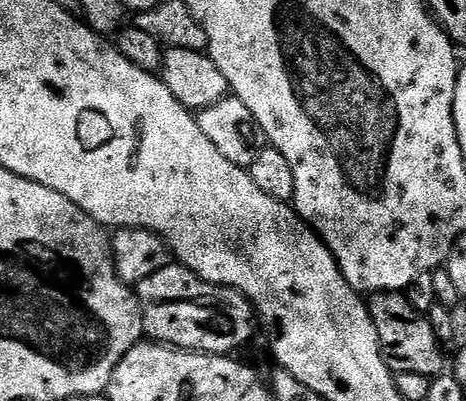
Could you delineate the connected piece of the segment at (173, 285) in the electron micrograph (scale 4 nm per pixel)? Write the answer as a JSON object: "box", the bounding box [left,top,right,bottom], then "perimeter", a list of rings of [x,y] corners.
{"box":[136,264,256,355],"perimeter":[[[171,264],[160,268],[160,272],[156,272],[152,276],[148,276],[148,280],[137,283],[136,293],[138,296],[138,304],[142,307],[142,329],[147,339],[153,340],[159,344],[168,346],[176,346],[179,350],[197,350],[200,354],[225,354],[233,355],[234,350],[238,350],[241,346],[246,346],[250,342],[250,337],[254,334],[254,318],[256,322],[256,311],[254,303],[249,298],[240,293],[238,290],[229,290],[226,286],[213,286],[212,283],[206,282],[198,274],[193,274],[188,267],[181,264]]]}

